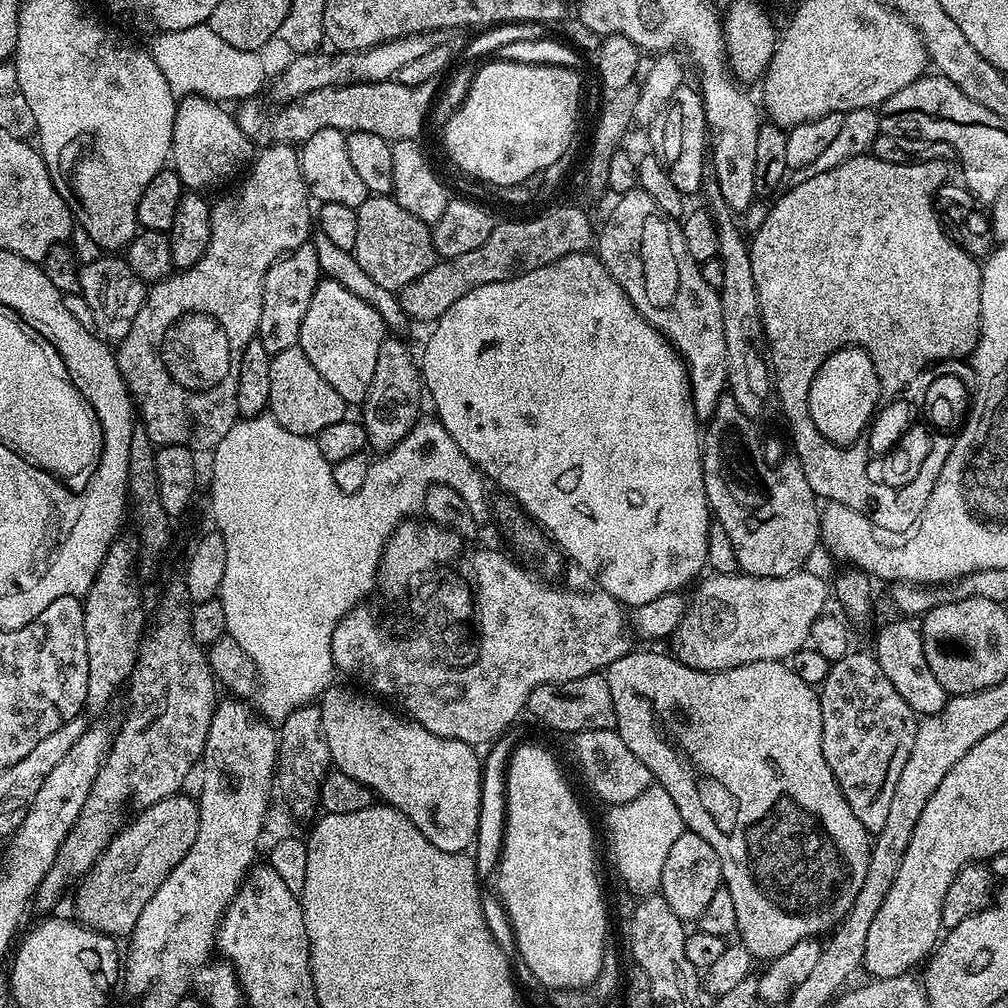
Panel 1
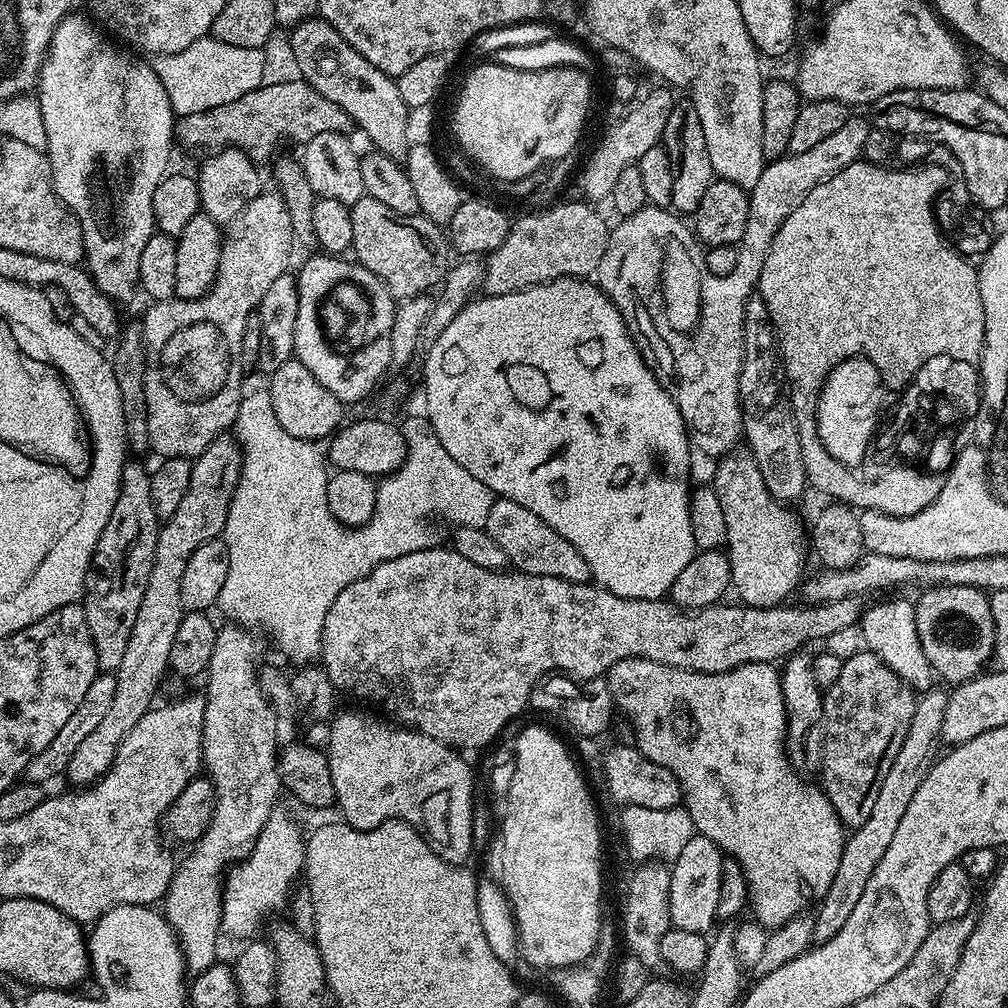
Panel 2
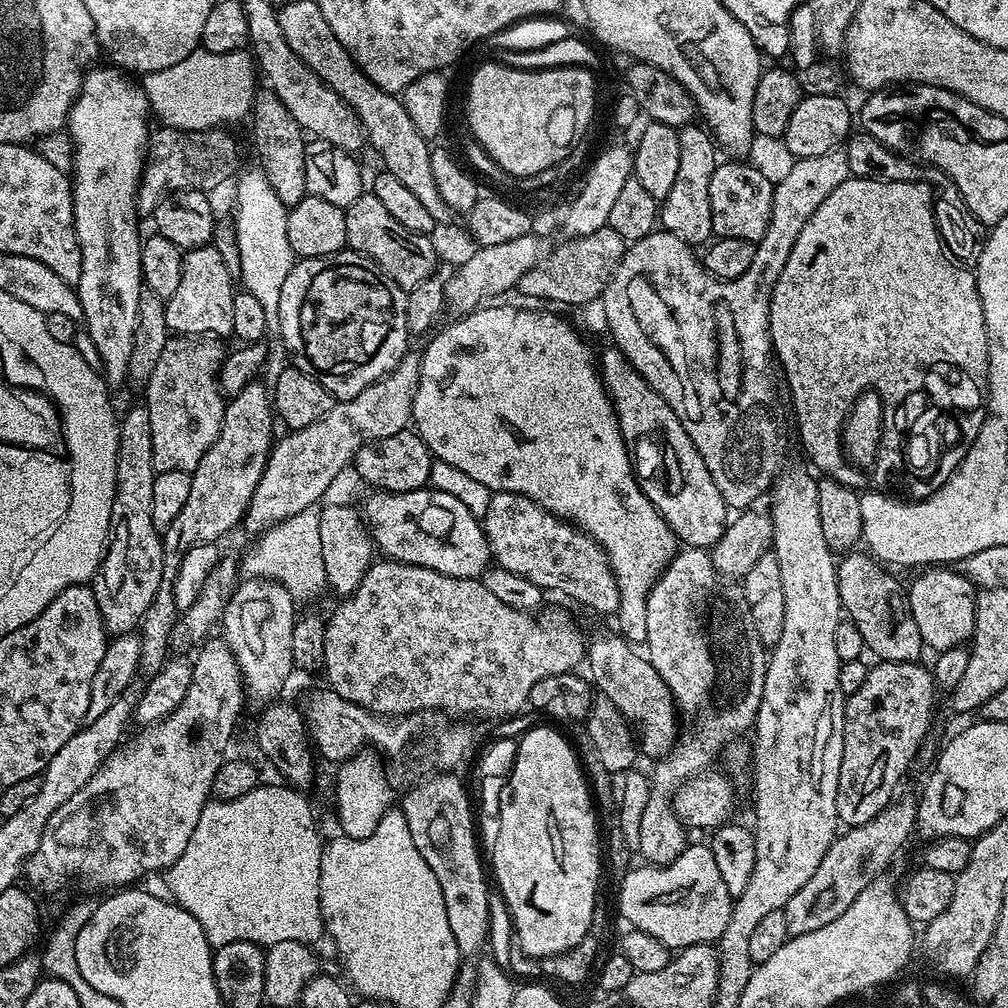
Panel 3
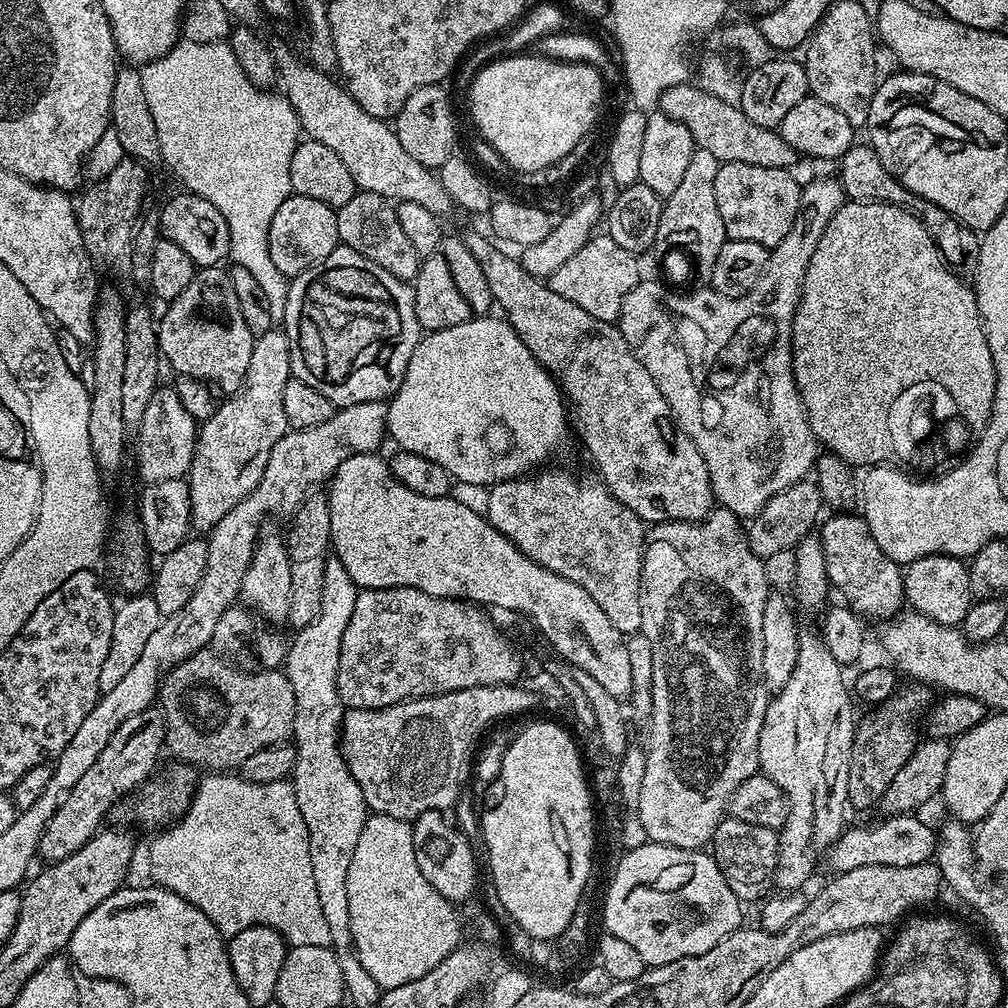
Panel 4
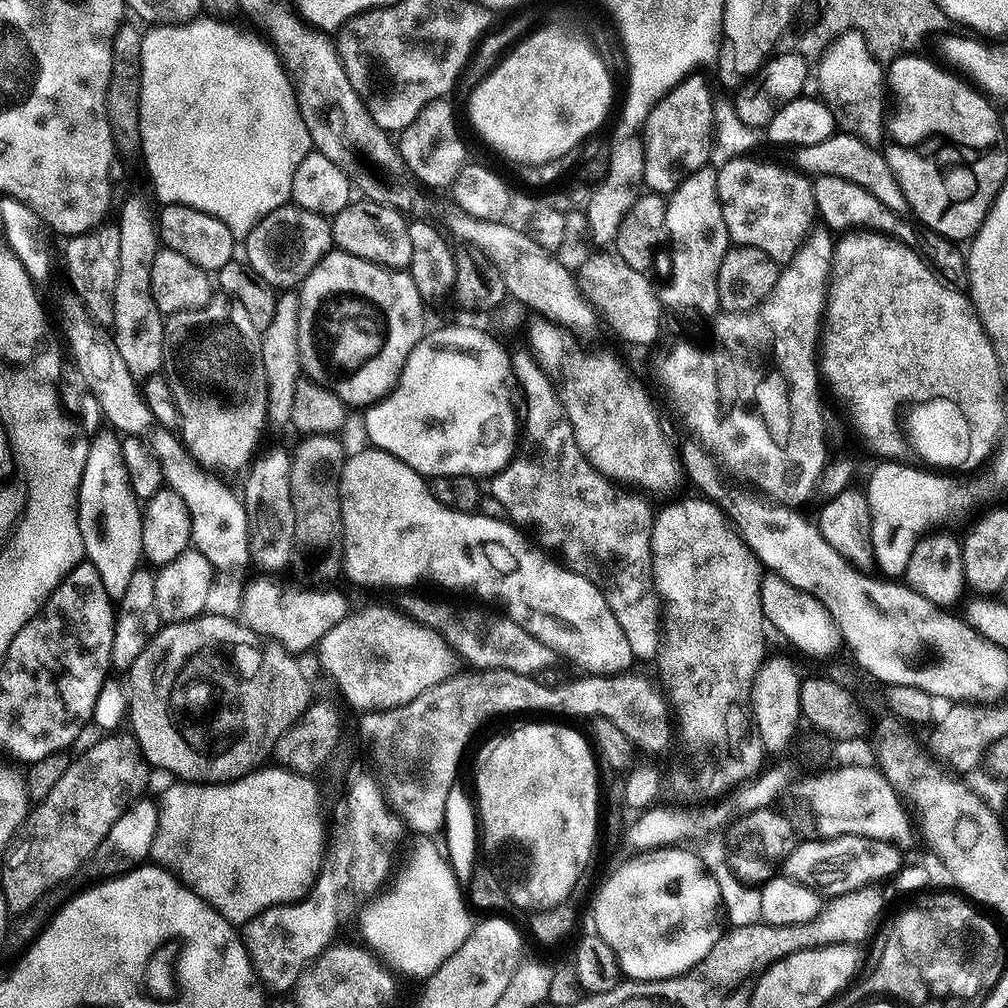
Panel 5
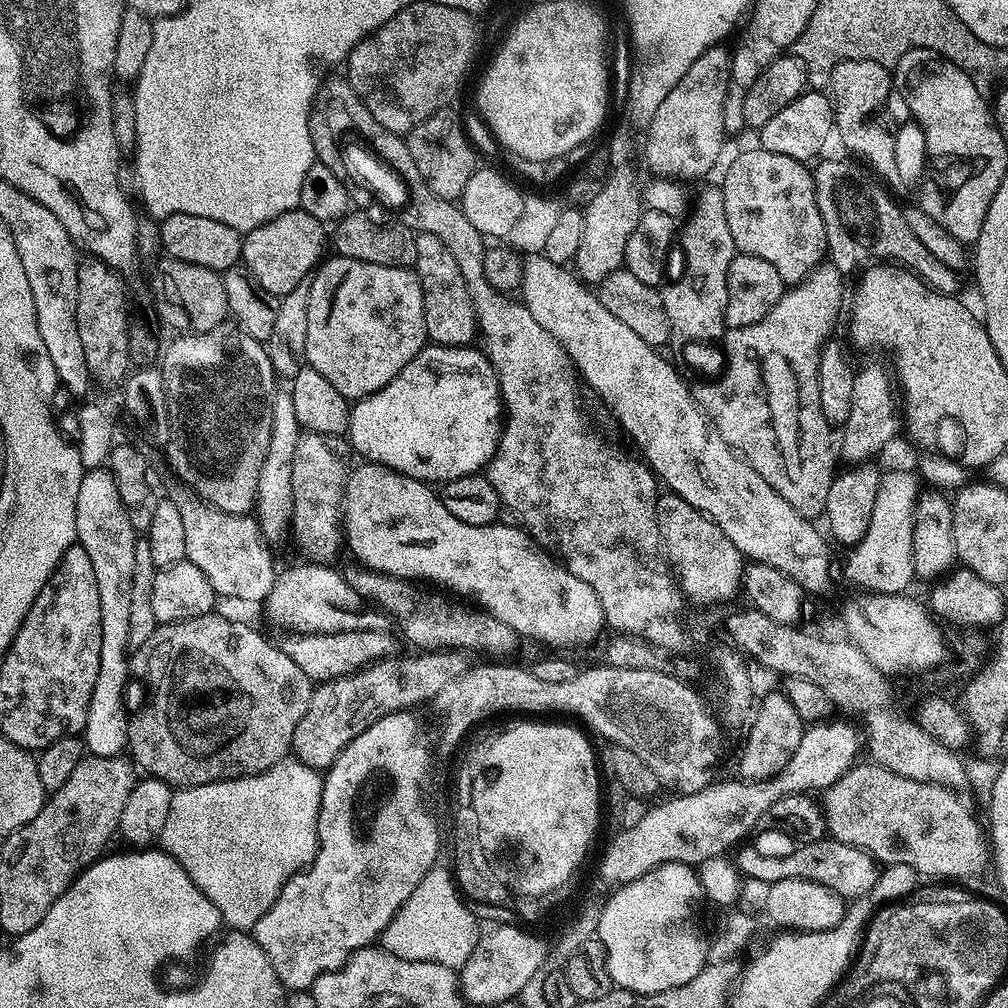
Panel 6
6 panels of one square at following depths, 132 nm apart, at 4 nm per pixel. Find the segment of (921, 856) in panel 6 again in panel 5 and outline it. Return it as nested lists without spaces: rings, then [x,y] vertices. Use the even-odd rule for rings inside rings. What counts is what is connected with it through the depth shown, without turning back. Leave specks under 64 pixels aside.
[[[848,764],[833,772],[820,772],[808,780],[808,804],[816,815],[821,837],[866,836],[875,840],[900,842],[910,830],[909,813],[879,767]]]

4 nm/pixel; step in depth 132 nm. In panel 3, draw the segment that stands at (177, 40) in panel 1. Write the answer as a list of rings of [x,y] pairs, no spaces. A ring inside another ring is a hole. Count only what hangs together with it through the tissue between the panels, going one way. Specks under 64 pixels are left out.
[[[197,50],[166,70],[147,73],[142,87],[148,95],[151,111],[160,115],[161,125],[180,132],[207,132],[221,126],[232,126],[228,124],[243,116],[245,119],[251,113],[258,91],[252,72],[254,60],[247,51],[214,54]]]

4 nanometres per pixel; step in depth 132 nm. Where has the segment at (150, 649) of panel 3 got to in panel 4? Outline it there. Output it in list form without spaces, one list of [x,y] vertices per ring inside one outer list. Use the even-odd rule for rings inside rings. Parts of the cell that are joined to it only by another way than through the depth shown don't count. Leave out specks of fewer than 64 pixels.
[[[283,327],[259,333],[250,370],[240,391],[227,397],[215,414],[199,425],[196,453],[186,477],[190,490],[193,529],[211,533],[223,516],[258,486],[274,446],[290,431],[284,405],[286,382],[293,379],[292,346]]]

